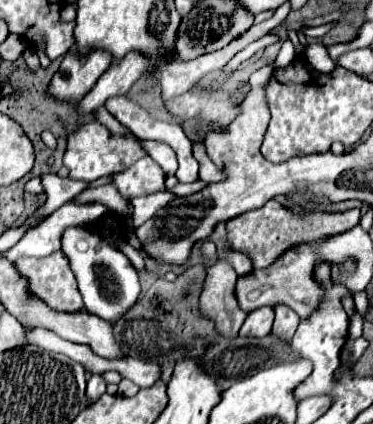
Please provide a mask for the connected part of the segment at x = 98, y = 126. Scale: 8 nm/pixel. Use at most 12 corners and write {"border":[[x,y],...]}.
{"border":[[102,123],[68,135],[70,179],[94,181],[132,167],[146,151]]}

